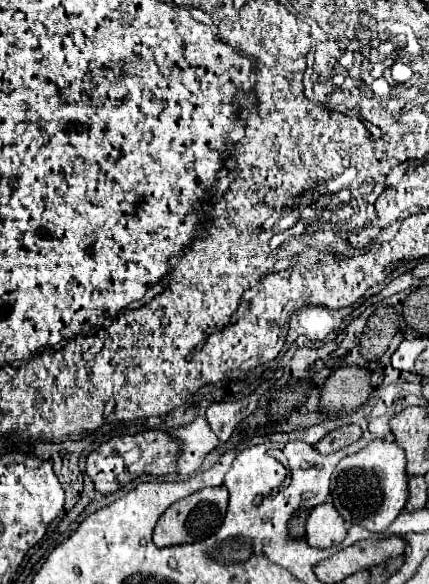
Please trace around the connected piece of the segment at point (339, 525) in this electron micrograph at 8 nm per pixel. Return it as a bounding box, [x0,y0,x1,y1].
[306,503,346,549]

